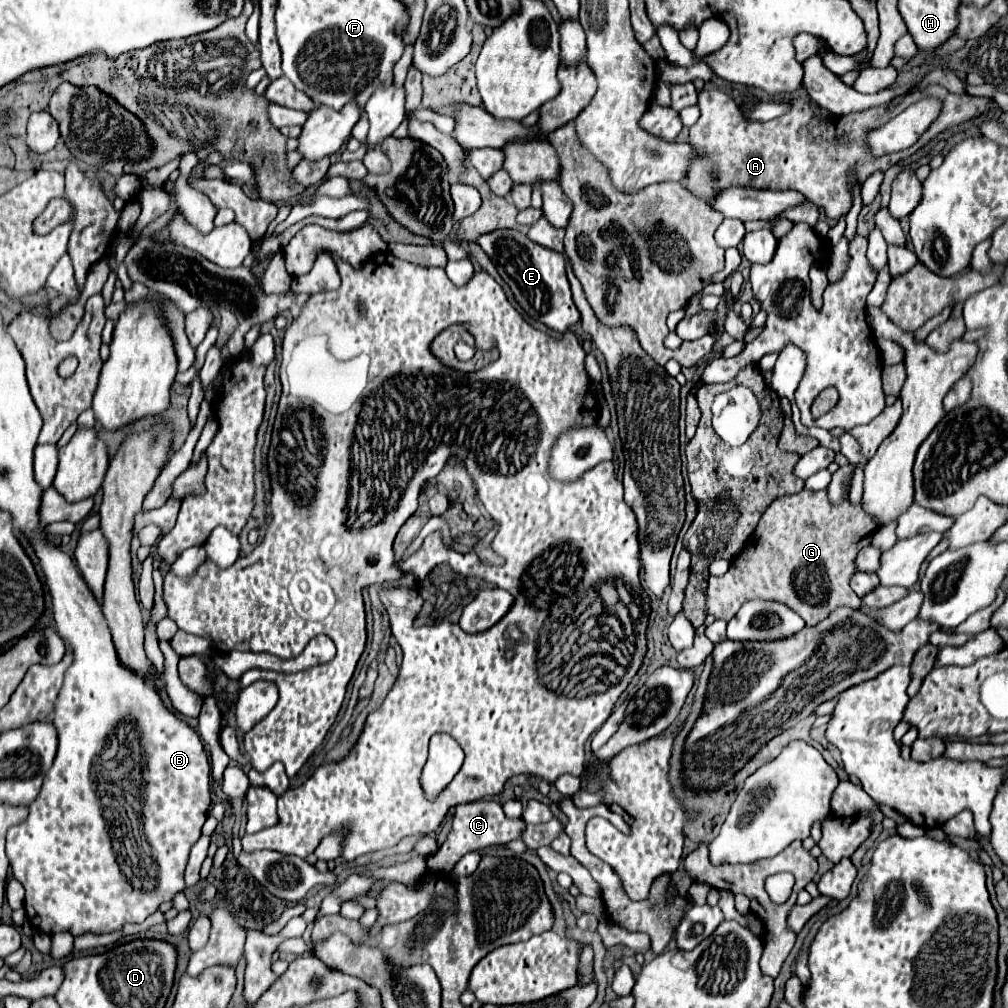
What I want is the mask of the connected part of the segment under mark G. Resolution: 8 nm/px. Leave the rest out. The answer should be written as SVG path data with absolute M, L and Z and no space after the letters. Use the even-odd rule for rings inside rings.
M803 489L795 495L779 497L763 513L757 529L747 539L745 549L731 561L731 569L725 575L709 577L707 613L711 613L715 619L729 621L731 617L735 617L743 603L751 599L771 599L791 607L805 619L807 625L815 625L839 607L857 609L861 605L861 597L857 597L855 591L849 587L851 575L855 573L853 559L859 553L859 549L869 545L875 529L875 519L871 519L861 509L861 505L851 505L849 501L841 505L831 505L825 491Z

